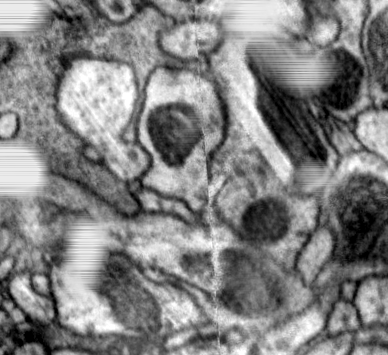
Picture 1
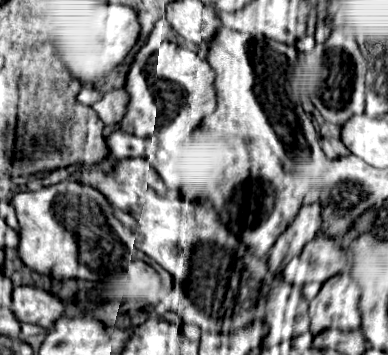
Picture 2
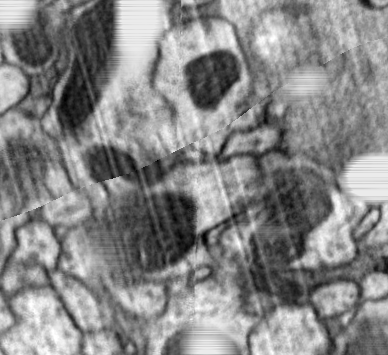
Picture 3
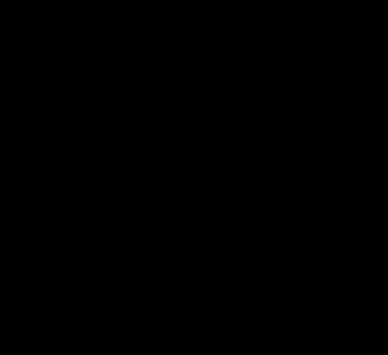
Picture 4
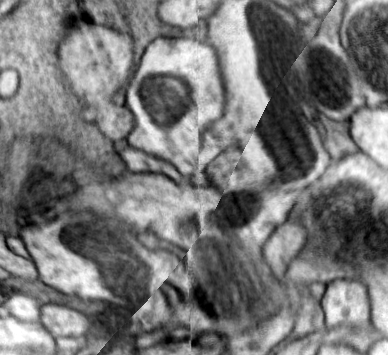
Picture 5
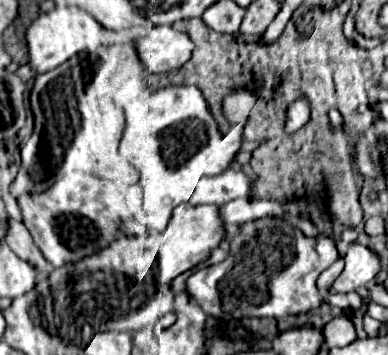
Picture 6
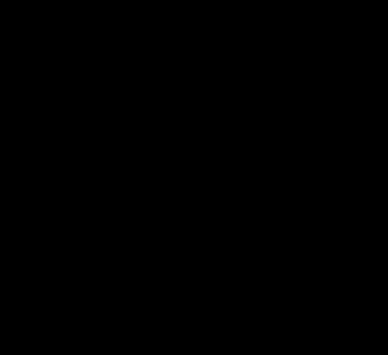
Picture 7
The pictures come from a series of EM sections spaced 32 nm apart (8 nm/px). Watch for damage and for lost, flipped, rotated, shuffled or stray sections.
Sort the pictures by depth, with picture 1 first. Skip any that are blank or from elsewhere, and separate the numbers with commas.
1, 5, 2, 3, 6

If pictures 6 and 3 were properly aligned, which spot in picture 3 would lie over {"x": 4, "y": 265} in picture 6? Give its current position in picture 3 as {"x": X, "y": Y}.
{"x": 37, "y": 199}

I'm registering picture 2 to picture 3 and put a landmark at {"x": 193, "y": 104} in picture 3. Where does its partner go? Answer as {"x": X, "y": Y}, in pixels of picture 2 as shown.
{"x": 173, "y": 124}

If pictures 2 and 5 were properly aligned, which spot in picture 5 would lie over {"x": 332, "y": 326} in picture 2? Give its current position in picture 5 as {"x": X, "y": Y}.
{"x": 343, "y": 319}

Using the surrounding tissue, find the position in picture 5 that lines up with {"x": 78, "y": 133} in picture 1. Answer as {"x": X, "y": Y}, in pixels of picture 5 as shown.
{"x": 75, "y": 95}

